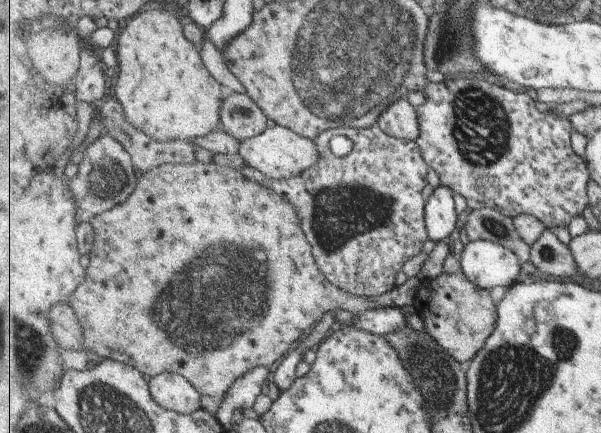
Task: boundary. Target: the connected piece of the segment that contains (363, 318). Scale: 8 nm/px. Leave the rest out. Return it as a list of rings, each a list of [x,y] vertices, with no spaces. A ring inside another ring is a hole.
[[[395,306],[368,310],[357,318],[353,318],[350,324],[361,330],[385,336],[395,334],[407,326],[403,312]]]

